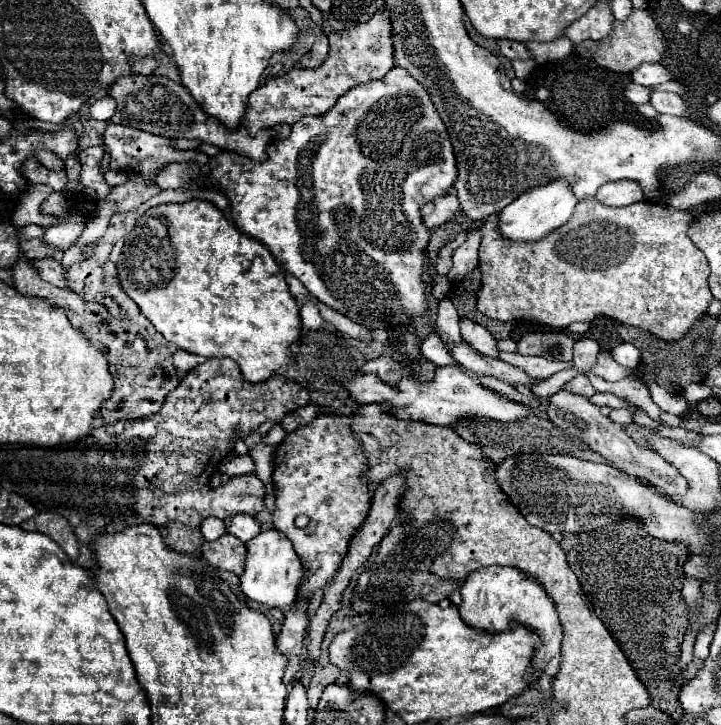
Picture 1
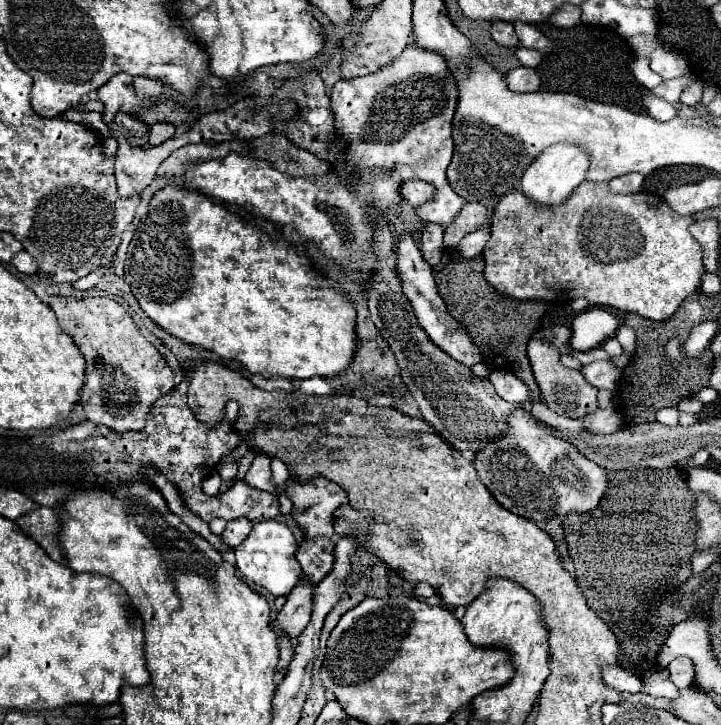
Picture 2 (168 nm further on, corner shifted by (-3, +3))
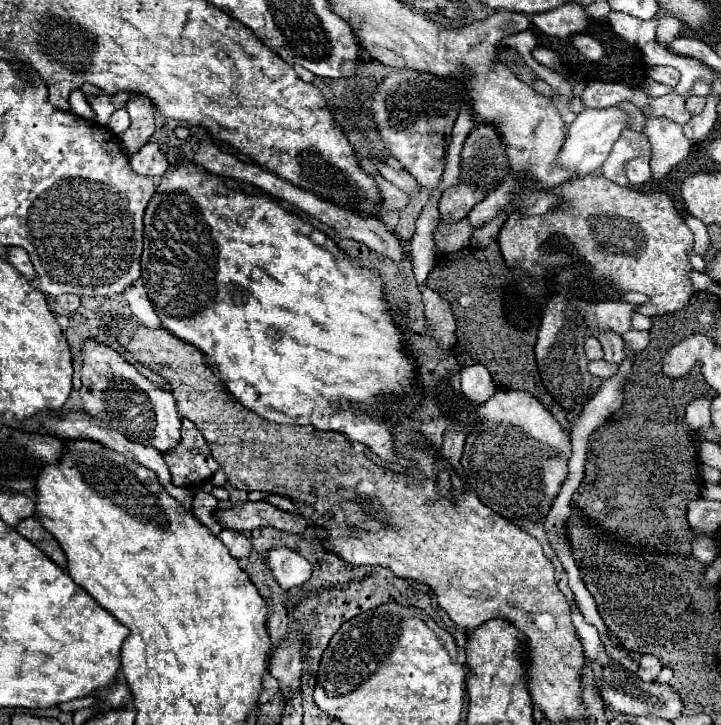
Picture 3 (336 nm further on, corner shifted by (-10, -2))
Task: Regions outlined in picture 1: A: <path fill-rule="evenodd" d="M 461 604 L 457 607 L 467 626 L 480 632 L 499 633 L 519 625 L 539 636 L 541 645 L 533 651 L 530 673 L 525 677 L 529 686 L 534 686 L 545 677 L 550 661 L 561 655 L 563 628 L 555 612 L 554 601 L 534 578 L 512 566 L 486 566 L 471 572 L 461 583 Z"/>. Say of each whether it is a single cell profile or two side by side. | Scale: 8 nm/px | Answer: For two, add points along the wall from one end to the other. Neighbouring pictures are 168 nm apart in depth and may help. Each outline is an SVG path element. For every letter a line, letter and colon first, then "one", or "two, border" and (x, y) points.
A: one

